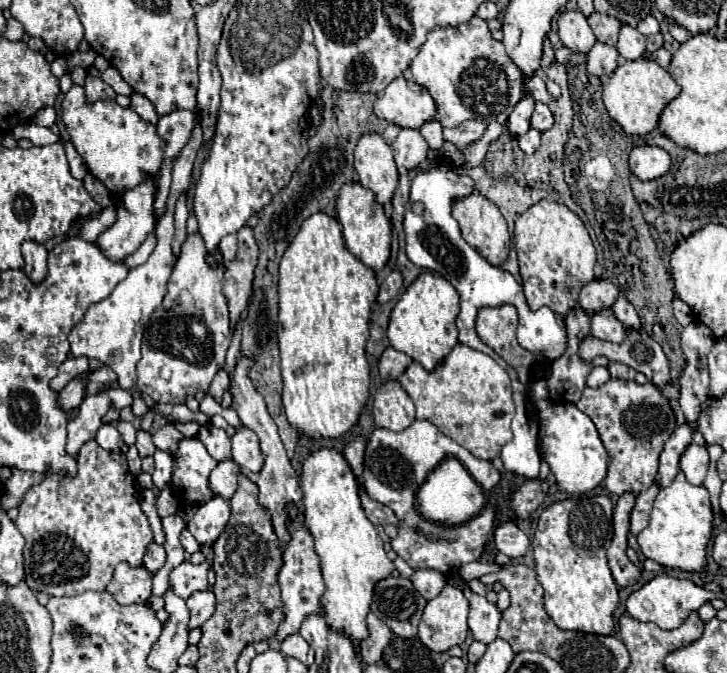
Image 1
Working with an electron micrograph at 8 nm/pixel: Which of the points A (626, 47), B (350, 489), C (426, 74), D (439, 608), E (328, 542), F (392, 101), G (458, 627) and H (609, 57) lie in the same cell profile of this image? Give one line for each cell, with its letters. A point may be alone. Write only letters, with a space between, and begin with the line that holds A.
A
B E
C
D G
F
H

